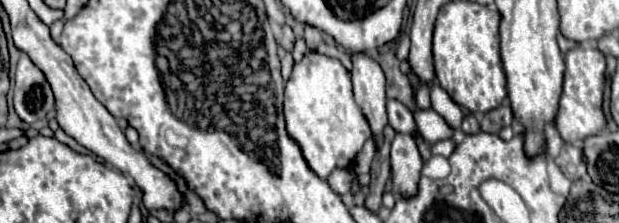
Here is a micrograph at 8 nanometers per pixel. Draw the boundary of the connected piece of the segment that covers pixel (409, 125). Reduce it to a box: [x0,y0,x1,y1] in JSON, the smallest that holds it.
[386,100,418,134]

